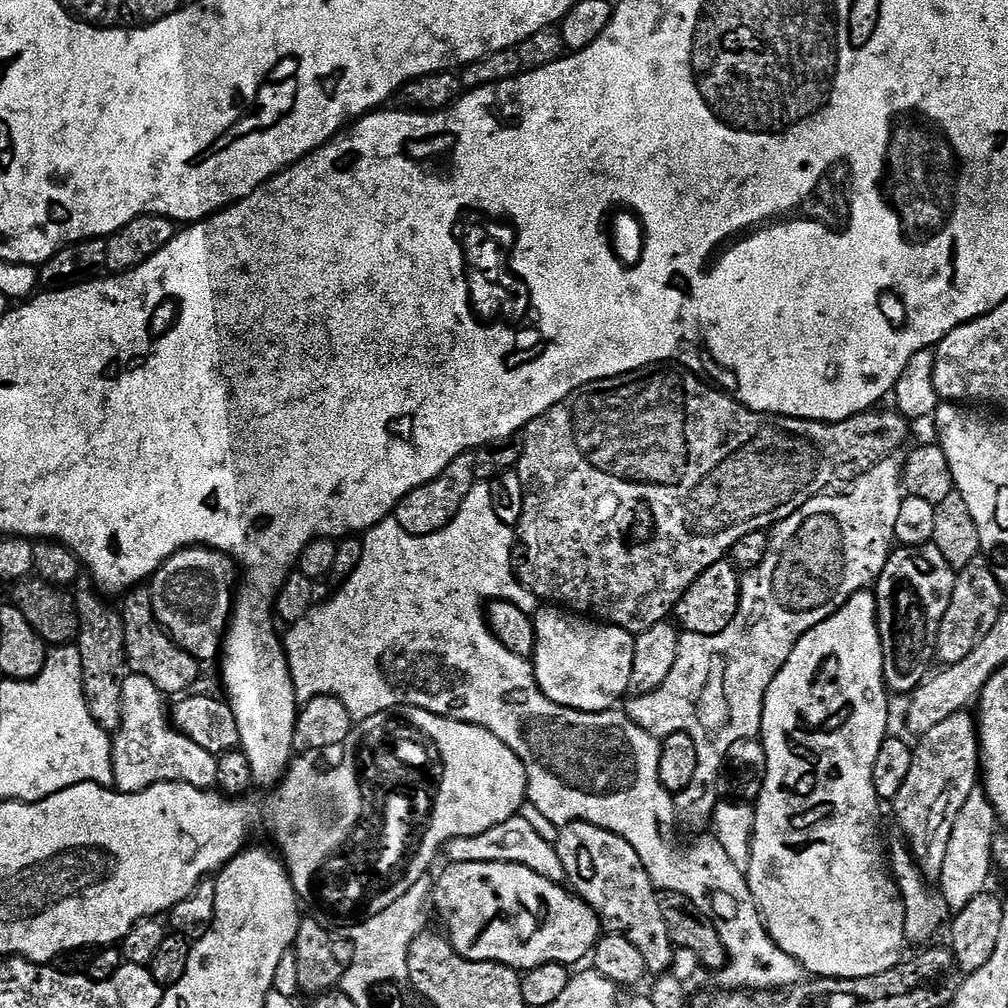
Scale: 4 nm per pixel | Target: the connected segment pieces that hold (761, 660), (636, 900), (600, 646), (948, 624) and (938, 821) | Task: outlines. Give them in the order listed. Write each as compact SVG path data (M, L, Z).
M893 454L887 456L881 464L874 466L868 473L860 477L851 485L850 490L845 496L836 496L840 494L821 494L814 497L810 502L806 502L797 512L790 514L790 518L780 521L771 529L768 550L761 560L757 569L751 571L739 585L739 604L729 625L721 633L713 636L699 636L698 633L684 632L679 637L677 646L677 658L672 664L670 674L658 690L654 690L645 696L631 697L627 702L626 715L628 719L634 721L643 732L648 732L653 738L663 738L670 734L684 732L691 738L696 747L696 775L702 781L715 781L719 777L722 769L725 767L728 751L734 742L750 740L760 735L760 712L764 708L764 696L768 692L770 682L782 670L782 666L790 658L794 646L812 627L823 623L831 615L835 614L843 604L850 599L852 595L865 591L880 575L880 571L886 566L890 553L894 548L895 522L898 519L899 506L902 501L902 460L899 455Z
M583 822L565 824L559 832L560 837L554 841L554 856L568 879L567 887L596 913L609 933L624 936L638 946L649 973L667 973L674 945L666 930L662 904L656 901L657 893L633 846L613 832Z
M556 606L541 607L536 614L532 620L536 645L530 663L536 671L535 687L541 695L558 706L573 708L575 712L615 709L616 699L628 690L636 636L612 624L573 618Z
M973 562L956 572L954 590L950 594L950 606L946 606L946 614L940 623L936 635L935 659L940 659L941 665L947 666L962 661L974 646L998 622L1002 611L1002 589L992 573L991 567L984 562Z
M964 710L954 713L915 741L910 770L894 801L896 824L909 849L943 850L958 810L962 810L966 798L977 787L978 724L967 714Z

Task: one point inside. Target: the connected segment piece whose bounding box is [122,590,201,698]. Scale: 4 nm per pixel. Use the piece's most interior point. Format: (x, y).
(148, 653)

